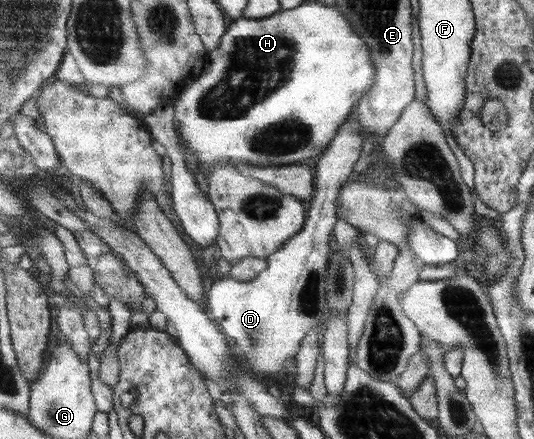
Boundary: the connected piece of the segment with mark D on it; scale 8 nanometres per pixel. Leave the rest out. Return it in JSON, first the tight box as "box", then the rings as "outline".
{"box":[205,108,365,380],"outline":[[[355,108],[355,112],[351,114],[351,118],[349,118],[346,124],[341,126],[341,130],[338,131],[337,137],[333,140],[333,142],[330,143],[329,148],[327,148],[327,150],[321,155],[316,167],[314,168],[315,183],[318,187],[314,191],[312,200],[310,200],[305,228],[302,229],[297,235],[294,235],[292,239],[287,240],[280,250],[277,250],[273,255],[270,255],[267,258],[268,266],[266,267],[266,270],[261,272],[254,280],[239,281],[232,278],[222,278],[220,281],[214,282],[211,286],[211,289],[207,293],[207,304],[205,309],[206,314],[208,314],[208,316],[210,316],[211,319],[221,328],[223,334],[226,334],[226,336],[230,338],[229,344],[232,344],[232,340],[234,340],[234,352],[236,352],[240,358],[243,358],[245,365],[251,368],[252,371],[254,371],[254,373],[256,373],[256,375],[258,375],[261,379],[263,377],[268,378],[268,380],[276,380],[276,374],[283,372],[283,366],[288,364],[288,360],[292,360],[292,358],[297,356],[302,341],[304,338],[306,338],[306,336],[308,336],[308,333],[313,328],[323,327],[325,321],[331,316],[331,306],[329,305],[329,300],[327,298],[327,274],[329,274],[329,262],[332,251],[330,250],[330,246],[328,244],[330,244],[330,236],[332,236],[335,224],[337,224],[339,219],[337,213],[337,202],[339,202],[339,196],[341,196],[342,187],[346,185],[346,182],[348,183],[348,179],[351,178],[352,174],[354,174],[354,164],[360,160],[360,156],[362,156],[362,144],[365,144],[364,138],[362,138],[362,134],[360,134],[360,131],[362,131],[362,126],[360,125],[358,130],[355,132],[352,130],[352,121],[357,121],[356,116],[357,111]]]}

